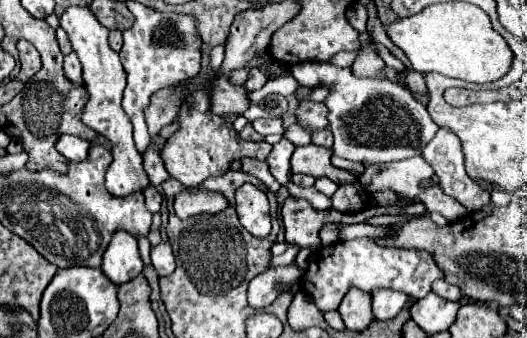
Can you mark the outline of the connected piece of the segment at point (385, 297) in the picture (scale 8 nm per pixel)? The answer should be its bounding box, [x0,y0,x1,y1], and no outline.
[372,289,408,321]

